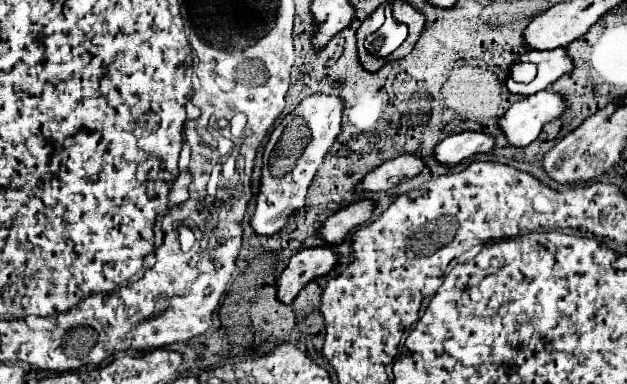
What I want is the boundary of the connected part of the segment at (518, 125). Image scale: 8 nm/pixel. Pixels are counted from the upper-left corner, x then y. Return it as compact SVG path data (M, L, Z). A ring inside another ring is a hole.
M543 90L515 102L499 120L499 128L509 146L521 148L531 144L539 136L543 124L561 116L563 110L563 98L551 90Z

